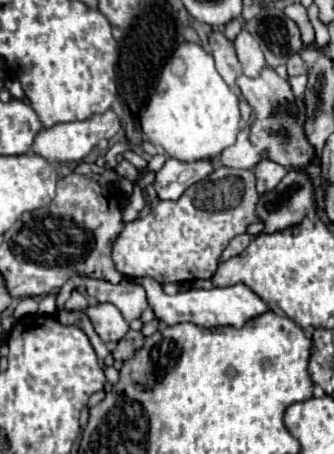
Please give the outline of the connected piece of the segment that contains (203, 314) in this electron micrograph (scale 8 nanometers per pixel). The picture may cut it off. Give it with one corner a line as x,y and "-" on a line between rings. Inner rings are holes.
151,277
139,279
139,283
147,291
147,301
151,309
155,311
157,319
161,319
165,325
177,325
177,323
193,323
197,327
243,327
247,321
263,315
269,311
267,303
255,295
247,285
233,285
233,287
213,287
211,291
205,289
187,289
177,295
165,295
161,289
161,283
157,283

